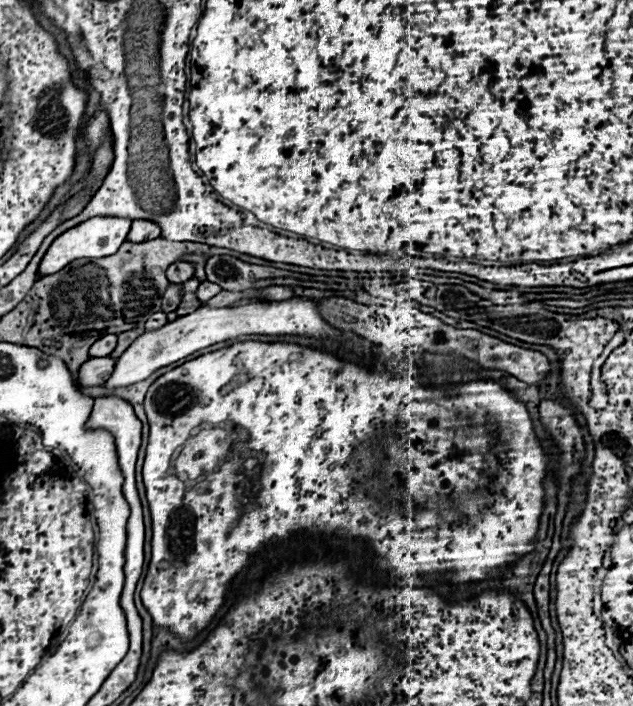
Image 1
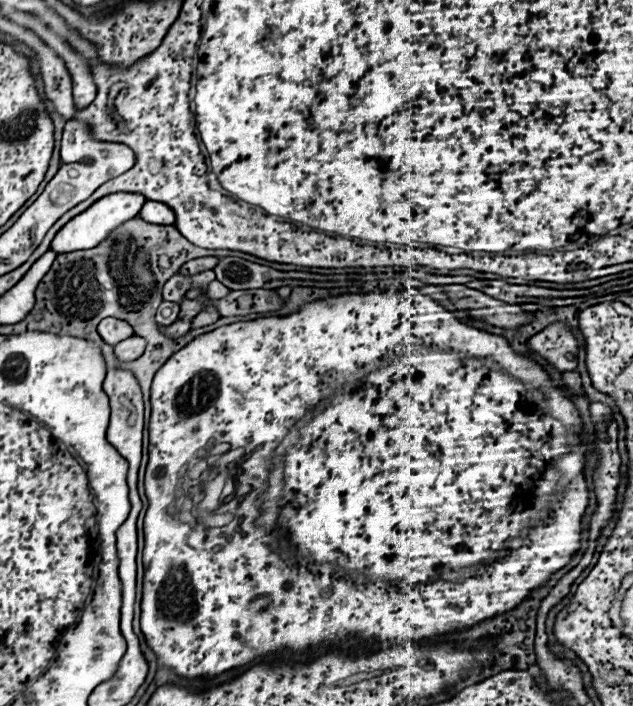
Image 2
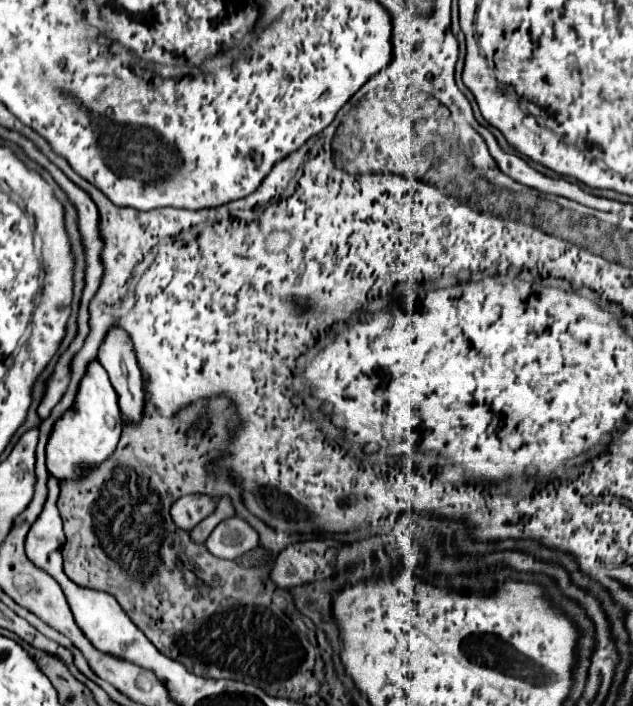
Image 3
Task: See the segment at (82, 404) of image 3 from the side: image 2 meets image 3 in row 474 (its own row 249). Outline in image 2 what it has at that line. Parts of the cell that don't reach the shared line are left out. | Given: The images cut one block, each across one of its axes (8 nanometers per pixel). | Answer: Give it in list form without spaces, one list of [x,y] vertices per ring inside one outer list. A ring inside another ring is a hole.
[[[136,192],[108,194],[108,196],[100,198],[100,200],[96,200],[88,210],[84,210],[76,218],[72,218],[68,224],[64,224],[62,230],[58,230],[58,234],[54,236],[50,248],[58,250],[58,254],[62,254],[62,252],[88,250],[92,246],[98,246],[98,242],[102,242],[110,234],[110,230],[114,226],[120,226],[120,222],[126,222],[128,218],[134,218],[136,214],[140,214],[144,202],[146,202],[146,198],[142,194],[136,194]]]

